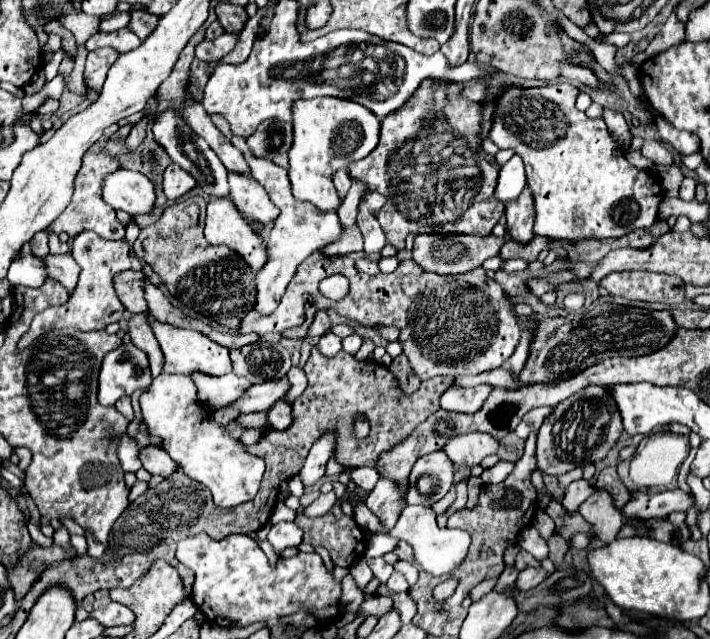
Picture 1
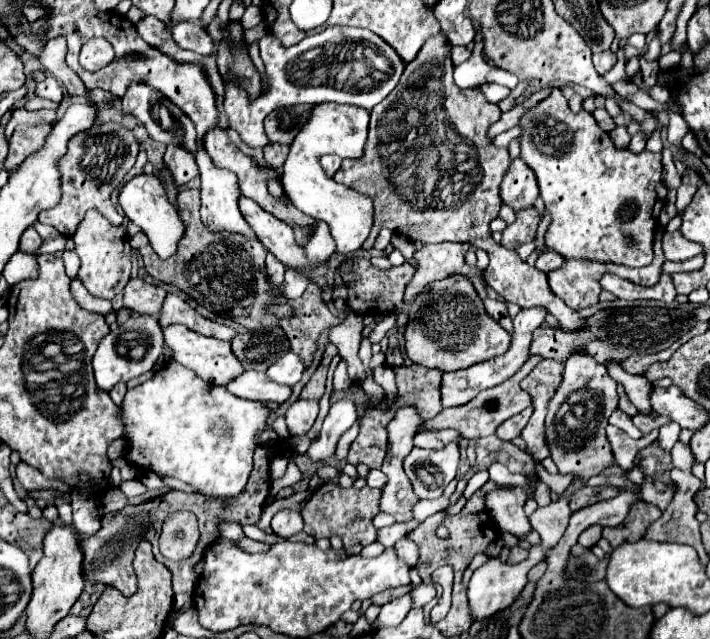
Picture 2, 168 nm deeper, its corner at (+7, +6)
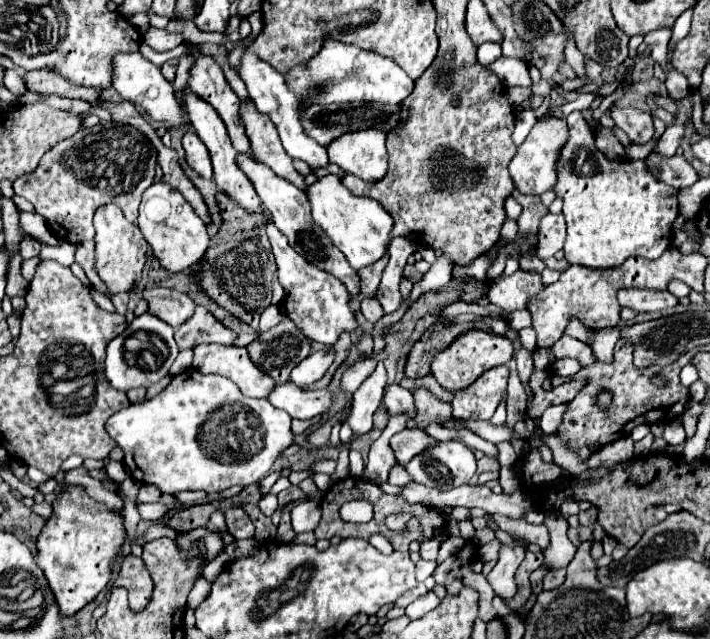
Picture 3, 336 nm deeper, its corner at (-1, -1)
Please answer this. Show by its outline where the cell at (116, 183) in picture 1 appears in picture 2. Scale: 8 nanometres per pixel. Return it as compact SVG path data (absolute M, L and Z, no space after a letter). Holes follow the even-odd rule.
M141 174L141 176L131 178L125 184L125 188L121 190L119 202L121 202L121 208L123 208L125 216L147 234L153 250L157 252L157 256L161 260L167 260L177 252L179 240L185 234L185 224L179 216L179 210L167 200L167 192L165 192L165 188L163 188L163 184L159 182L157 176Z

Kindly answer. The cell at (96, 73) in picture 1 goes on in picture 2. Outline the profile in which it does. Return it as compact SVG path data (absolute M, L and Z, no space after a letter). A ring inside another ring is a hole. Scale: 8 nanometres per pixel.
M91 38L85 42L85 70L97 72L113 60L113 48L103 38Z

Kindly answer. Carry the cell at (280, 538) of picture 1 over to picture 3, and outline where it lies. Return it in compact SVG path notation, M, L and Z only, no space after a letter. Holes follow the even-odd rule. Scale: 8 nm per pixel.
M305 501L305 503L299 503L291 509L291 527L293 527L295 533L313 531L317 527L319 519L321 519L319 503Z

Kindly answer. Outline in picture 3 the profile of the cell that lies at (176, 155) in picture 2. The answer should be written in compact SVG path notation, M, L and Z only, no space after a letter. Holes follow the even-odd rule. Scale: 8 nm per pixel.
M187 131L183 135L183 149L185 149L185 159L187 165L197 171L203 179L211 179L213 171L211 171L211 159L207 153L207 147L199 141L195 131Z

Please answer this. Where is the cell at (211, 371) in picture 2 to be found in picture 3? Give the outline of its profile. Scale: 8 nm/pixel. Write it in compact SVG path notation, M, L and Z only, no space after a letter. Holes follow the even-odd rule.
M203 343L193 347L193 367L201 373L215 373L231 379L247 397L267 397L273 379L259 371L245 347L227 347Z

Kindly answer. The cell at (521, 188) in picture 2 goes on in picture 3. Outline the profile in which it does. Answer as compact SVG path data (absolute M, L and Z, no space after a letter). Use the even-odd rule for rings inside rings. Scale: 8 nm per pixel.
M539 119L539 123L535 123L535 127L531 129L531 133L523 141L523 145L517 149L517 155L509 163L511 179L513 179L515 187L519 191L523 191L523 195L537 195L539 197L545 191L553 189L553 185L557 183L555 161L557 161L559 149L565 145L565 141L567 141L567 123L565 121L561 121L561 119Z

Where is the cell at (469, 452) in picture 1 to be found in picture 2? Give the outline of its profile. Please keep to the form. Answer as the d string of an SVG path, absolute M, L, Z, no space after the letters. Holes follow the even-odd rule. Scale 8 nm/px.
M421 428L417 434L415 434L415 440L413 440L413 446L417 448L443 448L443 444L447 444L449 440L461 440L459 432L451 432L451 430L427 430L427 428Z

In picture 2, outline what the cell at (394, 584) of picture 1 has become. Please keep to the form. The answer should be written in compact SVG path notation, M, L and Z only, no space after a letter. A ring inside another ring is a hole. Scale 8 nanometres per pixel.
M401 538L401 540L395 544L395 548L397 548L399 556L401 556L403 560L407 560L411 566L417 564L417 560L419 560L419 548L415 546L415 542L411 542L409 538Z

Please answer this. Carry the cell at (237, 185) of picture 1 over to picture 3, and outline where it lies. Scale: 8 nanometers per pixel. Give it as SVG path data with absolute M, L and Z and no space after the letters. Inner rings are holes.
M267 221L265 227L267 227L267 237L271 243L275 261L277 261L279 283L285 289L285 297L283 297L285 315L289 319L293 319L293 323L299 329L303 329L303 333L309 339L315 339L315 341L327 343L327 345L333 345L341 331L353 331L355 317L353 317L353 311L349 307L347 287L339 285L337 279L331 277L331 273L315 267L313 263L307 263L307 259L303 259L303 255L299 255L287 243L287 237L271 221Z

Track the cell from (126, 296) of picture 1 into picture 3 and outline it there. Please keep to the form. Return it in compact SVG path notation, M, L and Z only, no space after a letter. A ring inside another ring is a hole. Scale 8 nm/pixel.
M153 287L143 291L143 299L149 303L149 313L159 317L161 321L169 323L171 327L179 327L185 323L195 309L195 303L189 299L189 295L165 289L165 287Z

